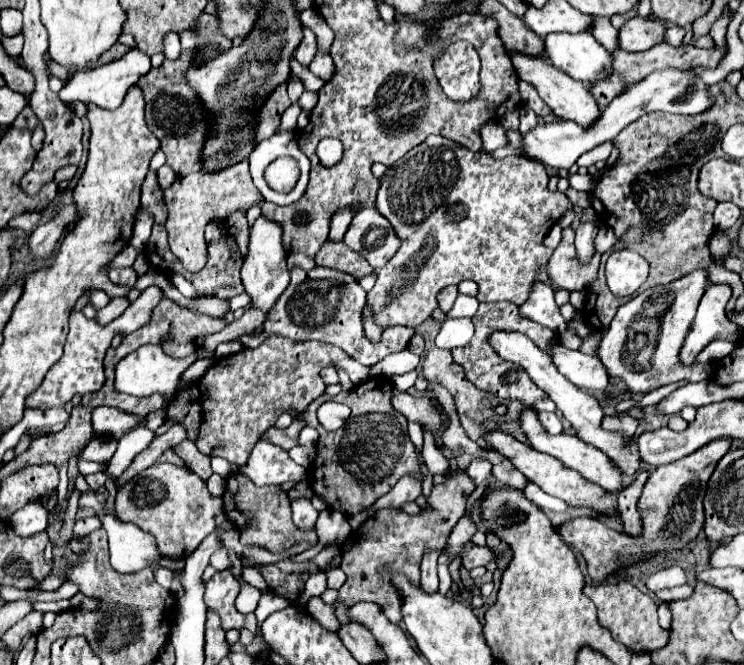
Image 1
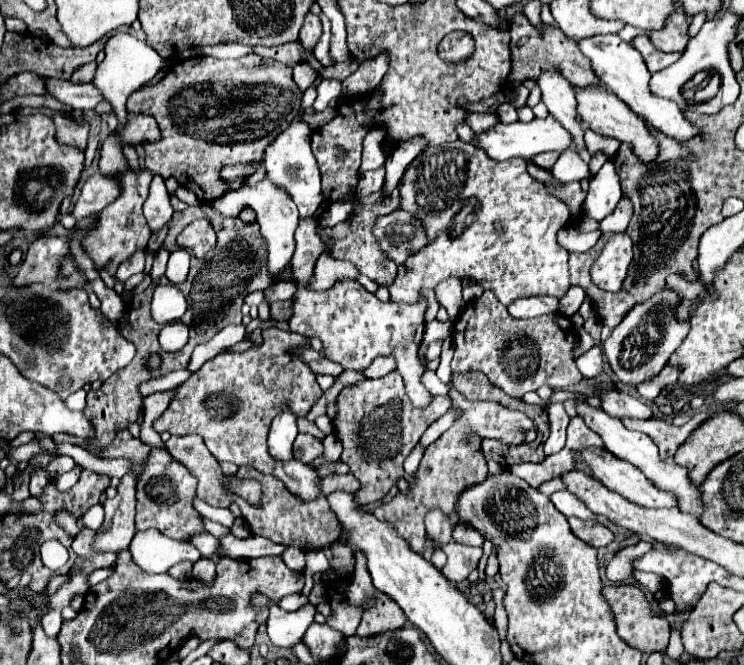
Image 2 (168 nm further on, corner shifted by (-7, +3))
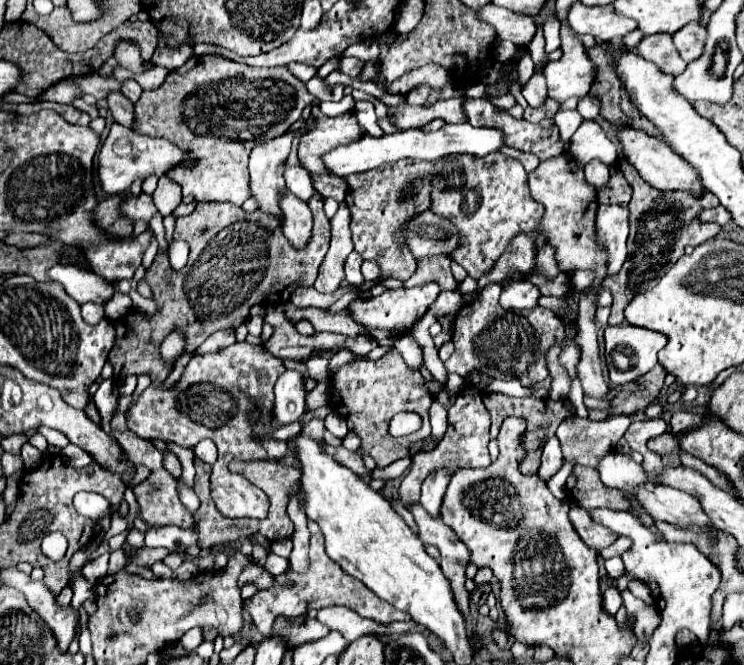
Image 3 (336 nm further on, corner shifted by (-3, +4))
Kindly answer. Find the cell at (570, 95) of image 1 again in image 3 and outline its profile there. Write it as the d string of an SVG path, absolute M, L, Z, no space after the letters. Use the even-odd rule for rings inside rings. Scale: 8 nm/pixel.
M618 128L618 140L624 146L624 154L628 158L628 162L638 170L638 174L654 188L666 192L666 190L682 190L692 194L694 198L704 196L708 190L702 184L702 178L698 176L696 168L686 164L686 160L682 160L682 156L678 156L676 152L672 152L672 148L654 136L648 136L642 130L634 130L634 128Z

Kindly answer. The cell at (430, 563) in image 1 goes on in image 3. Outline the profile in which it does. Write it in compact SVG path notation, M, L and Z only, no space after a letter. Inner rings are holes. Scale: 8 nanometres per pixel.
M440 468L434 470L422 484L422 496L420 502L424 504L424 508L432 514L432 516L440 516L440 504L442 504L442 496L446 492L446 486L450 482L450 472Z

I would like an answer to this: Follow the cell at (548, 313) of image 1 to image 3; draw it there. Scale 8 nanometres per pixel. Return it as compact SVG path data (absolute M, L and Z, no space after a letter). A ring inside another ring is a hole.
M514 280L510 284L502 286L502 298L500 304L506 310L524 310L524 308L534 308L538 304L538 288L534 284L524 282L524 280Z

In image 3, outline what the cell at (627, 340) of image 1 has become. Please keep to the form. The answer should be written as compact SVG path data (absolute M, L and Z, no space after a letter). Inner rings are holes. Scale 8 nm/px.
M608 326L604 332L606 340L606 364L610 372L610 382L612 386L622 386L638 376L650 372L658 360L656 354L666 346L666 336L660 332L650 332L646 328L634 328L634 326Z

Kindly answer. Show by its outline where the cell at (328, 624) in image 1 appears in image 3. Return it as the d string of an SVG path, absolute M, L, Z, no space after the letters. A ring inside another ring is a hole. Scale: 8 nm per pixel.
M314 534L310 538L310 566L308 570L302 574L296 574L289 569L276 577L276 582L272 588L268 590L260 590L252 600L244 602L244 610L248 610L248 614L252 616L258 632L266 638L272 638L274 630L274 620L278 616L286 616L286 618L295 616L305 616L310 609L320 610L330 606L346 606L352 608L354 612L358 612L364 618L370 618L378 624L390 624L390 622L398 622L398 620L412 620L412 616L408 612L396 610L392 604L386 604L384 600L378 600L378 596L374 596L374 592L370 592L370 588L366 588L364 584L360 584L360 580L354 580L352 576L346 576L324 552L324 540L322 534Z

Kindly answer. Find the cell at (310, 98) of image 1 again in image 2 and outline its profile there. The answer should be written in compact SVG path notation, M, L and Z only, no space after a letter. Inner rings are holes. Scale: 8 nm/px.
M320 81L318 85L318 97L314 101L314 109L316 111L324 111L326 107L330 107L332 101L336 101L342 93L342 87L340 87L340 81Z

